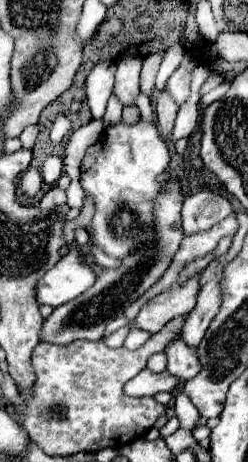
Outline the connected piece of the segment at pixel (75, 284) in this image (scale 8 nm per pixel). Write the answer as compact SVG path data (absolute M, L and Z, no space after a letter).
M69 243L69 253L41 277L41 283L37 285L37 301L59 307L85 293L95 279L97 273L81 261L77 245Z

